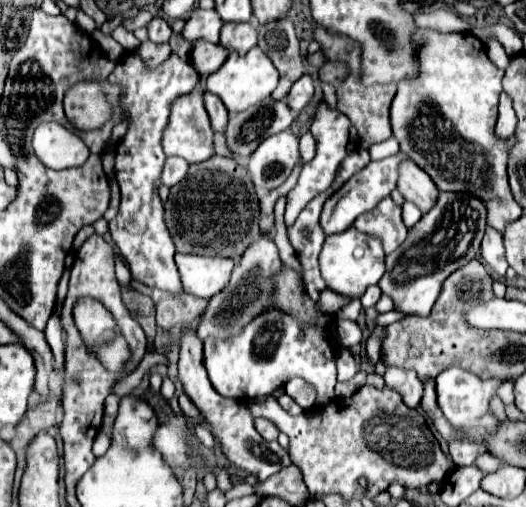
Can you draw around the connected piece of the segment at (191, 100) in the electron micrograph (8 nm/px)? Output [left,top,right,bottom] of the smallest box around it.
[163,89,215,163]

